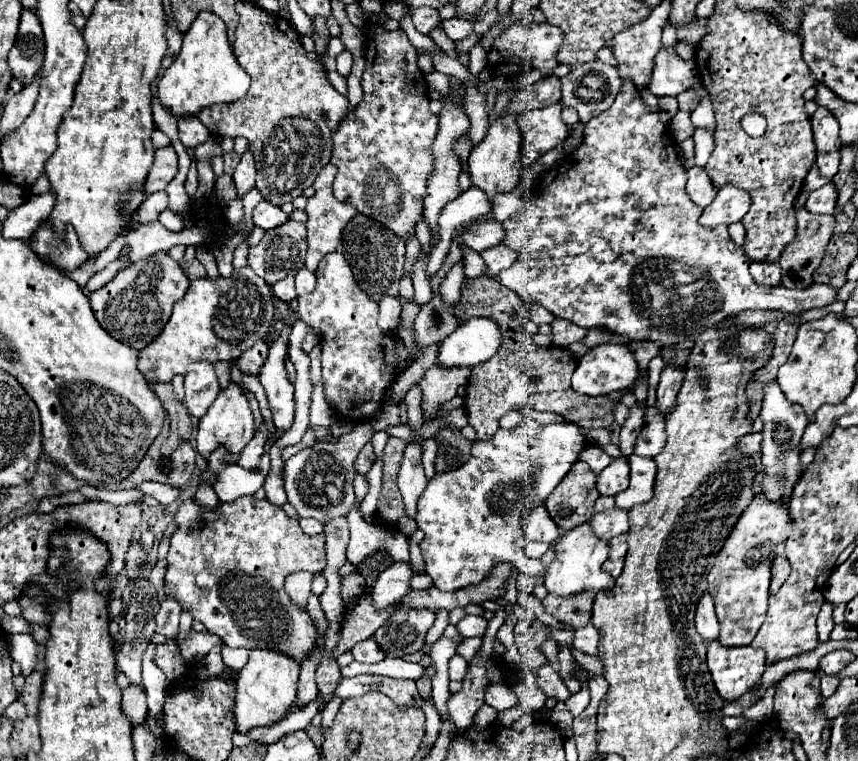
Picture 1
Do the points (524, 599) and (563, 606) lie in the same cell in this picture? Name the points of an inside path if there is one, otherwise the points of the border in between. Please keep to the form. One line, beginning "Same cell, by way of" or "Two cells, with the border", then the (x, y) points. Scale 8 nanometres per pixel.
Two cells, with the border (542, 601), (544, 611), (546, 611), (546, 613), (550, 613), (552, 617), (558, 619), (558, 621), (562, 623), (562, 627)

